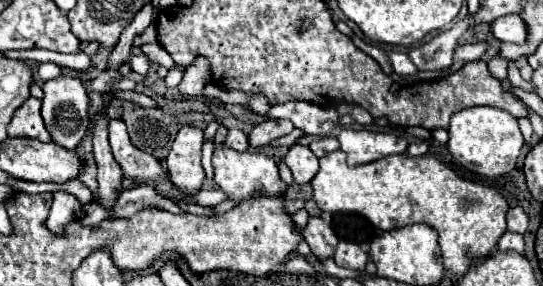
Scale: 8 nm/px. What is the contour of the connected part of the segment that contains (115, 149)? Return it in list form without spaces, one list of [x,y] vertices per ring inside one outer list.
[[[120,119],[110,121],[110,147],[112,153],[122,167],[122,173],[130,179],[138,181],[152,181],[152,179],[168,179],[166,171],[162,169],[160,161],[156,161],[152,155],[136,149],[128,137],[126,125]]]

